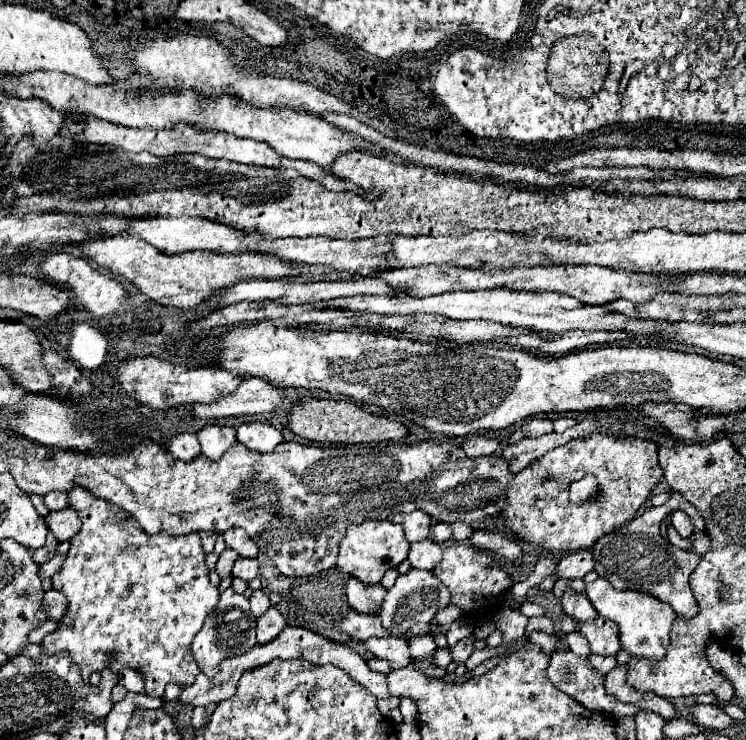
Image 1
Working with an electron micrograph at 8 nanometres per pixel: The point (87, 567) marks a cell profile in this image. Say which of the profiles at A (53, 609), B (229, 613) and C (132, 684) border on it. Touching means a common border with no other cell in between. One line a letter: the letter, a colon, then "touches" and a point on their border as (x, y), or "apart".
A: touches (66, 600)
B: touches (197, 632)
C: touches (139, 673)

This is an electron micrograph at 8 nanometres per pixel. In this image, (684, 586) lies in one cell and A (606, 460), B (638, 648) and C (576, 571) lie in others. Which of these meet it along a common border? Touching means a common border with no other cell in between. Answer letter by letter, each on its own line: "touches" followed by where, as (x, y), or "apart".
A: touches (618, 527)
B: touches (642, 592)
C: touches (592, 559)

